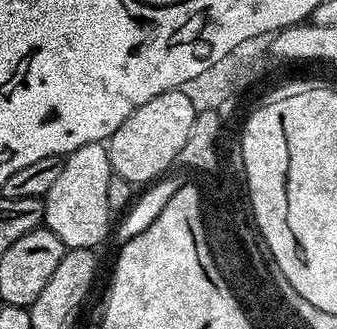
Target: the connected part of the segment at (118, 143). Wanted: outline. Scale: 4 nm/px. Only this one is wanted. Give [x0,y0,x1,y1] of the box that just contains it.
[106,88,196,186]

